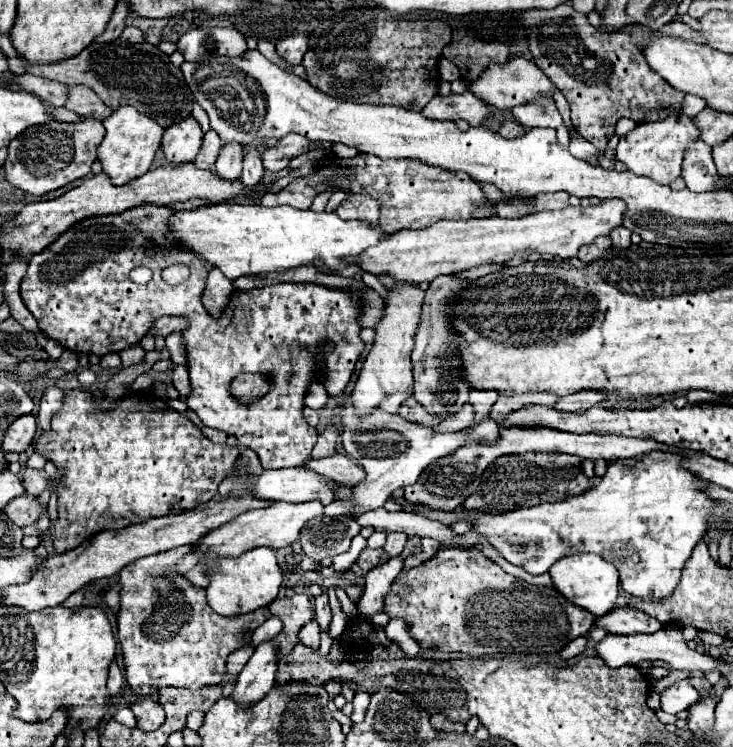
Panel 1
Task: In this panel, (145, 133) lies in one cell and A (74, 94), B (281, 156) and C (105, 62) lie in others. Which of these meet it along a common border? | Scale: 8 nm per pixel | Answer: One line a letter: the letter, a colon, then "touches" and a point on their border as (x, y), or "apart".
A: touches (108, 115)
B: apart
C: touches (143, 113)

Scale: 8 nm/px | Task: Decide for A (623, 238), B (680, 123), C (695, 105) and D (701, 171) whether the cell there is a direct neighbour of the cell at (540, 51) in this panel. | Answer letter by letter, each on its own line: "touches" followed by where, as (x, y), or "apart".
A: apart
B: touches (662, 119)
C: touches (682, 102)
D: apart

